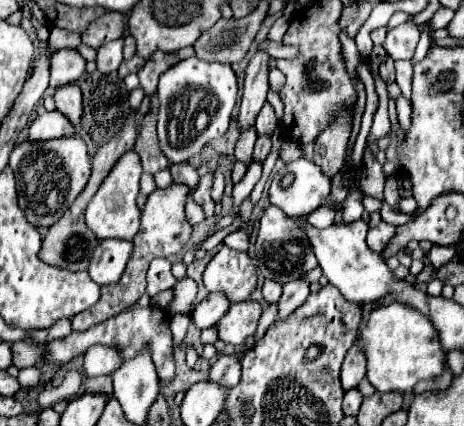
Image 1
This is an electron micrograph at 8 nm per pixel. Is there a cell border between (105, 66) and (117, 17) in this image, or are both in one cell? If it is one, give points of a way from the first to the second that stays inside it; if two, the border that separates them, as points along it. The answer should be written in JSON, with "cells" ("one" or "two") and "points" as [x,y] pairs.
{"cells":"two","points":[[97,49],[103,46],[103,44],[124,37]]}

